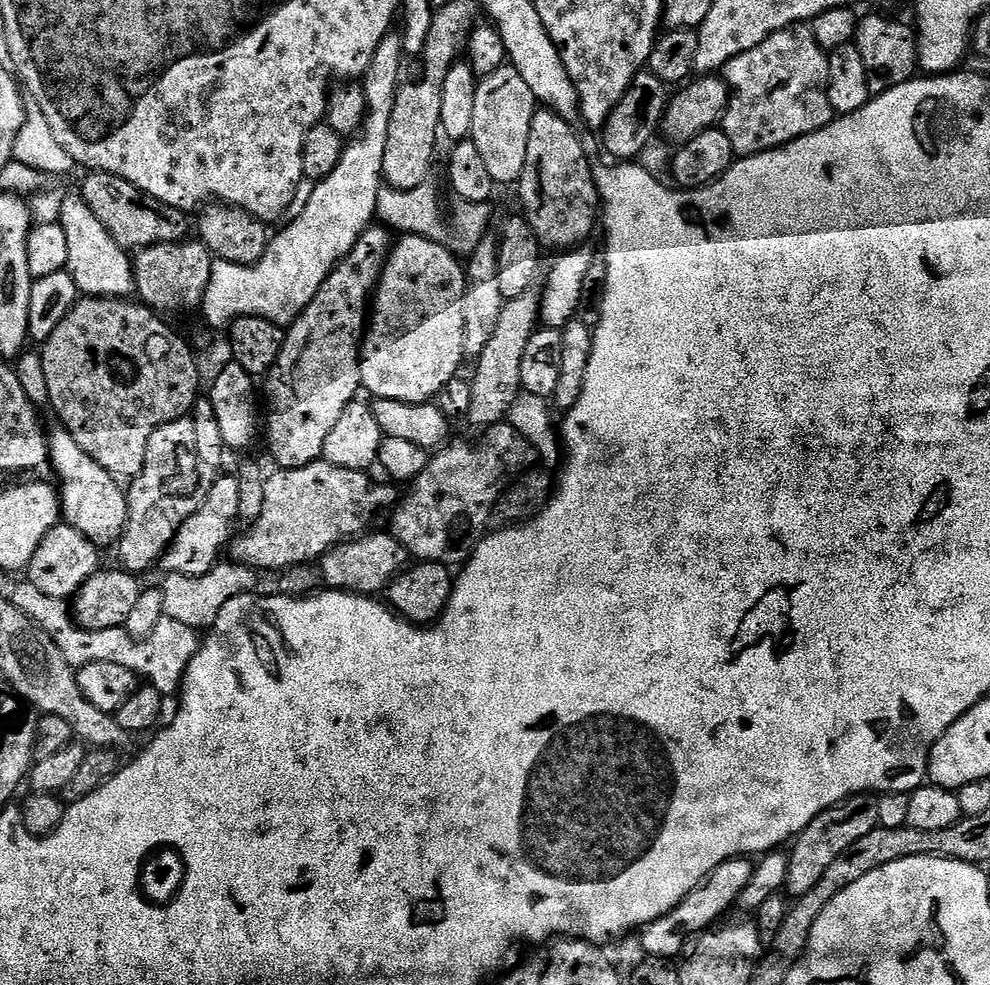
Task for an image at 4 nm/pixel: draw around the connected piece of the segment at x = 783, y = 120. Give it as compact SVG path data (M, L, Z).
M807 23L778 30L770 34L766 42L754 46L754 50L746 50L746 54L738 54L738 58L730 58L730 62L722 69L722 78L728 83L730 93L728 109L722 117L722 127L737 157L756 156L759 152L780 148L791 140L822 130L834 119L828 93L828 53L822 46L818 46Z

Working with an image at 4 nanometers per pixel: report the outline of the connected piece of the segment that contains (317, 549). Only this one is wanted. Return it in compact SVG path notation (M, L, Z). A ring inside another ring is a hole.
M323 458L301 468L280 468L273 476L271 473L266 479L262 512L245 527L248 529L241 536L239 533L231 541L231 559L248 568L265 568L273 573L294 564L319 561L341 540L361 535L379 508L393 507L398 496L391 488L393 485L375 484L368 475L367 471L334 466Z

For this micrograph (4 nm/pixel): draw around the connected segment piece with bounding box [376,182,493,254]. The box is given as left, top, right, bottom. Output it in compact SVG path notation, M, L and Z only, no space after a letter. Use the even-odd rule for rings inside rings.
M432 182L419 184L412 190L398 190L384 186L376 196L376 216L381 225L392 230L397 228L397 233L400 234L412 234L417 231L416 224L424 224L422 234L426 238L457 254L463 252L471 254L484 240L489 233L488 222L492 218L492 207L491 203L456 202L452 208L452 216L444 216L444 204L440 201L440 192Z

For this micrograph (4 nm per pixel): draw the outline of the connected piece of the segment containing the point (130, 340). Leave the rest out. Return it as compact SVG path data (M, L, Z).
M124 298L77 299L58 330L42 344L48 404L56 411L57 421L98 466L117 478L138 475L146 462L150 434L166 422L189 415L198 399L196 391L202 388L198 360L192 357L191 346L171 332L151 308L140 302L128 303L132 302Z

